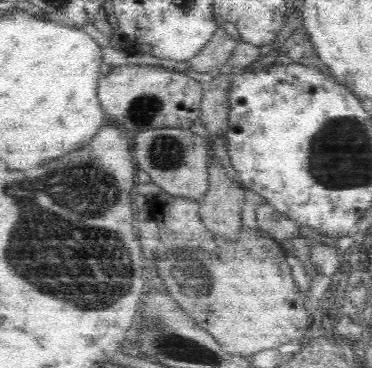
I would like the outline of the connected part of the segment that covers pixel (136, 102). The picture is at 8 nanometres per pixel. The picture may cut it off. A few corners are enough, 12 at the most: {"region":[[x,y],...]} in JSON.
{"region":[[116,67],[99,79],[109,122],[188,129],[206,88],[178,70]]}

